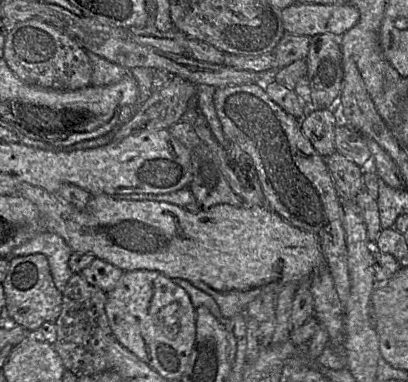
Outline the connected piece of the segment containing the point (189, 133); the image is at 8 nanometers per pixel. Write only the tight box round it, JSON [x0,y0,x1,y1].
[170,95,246,210]

